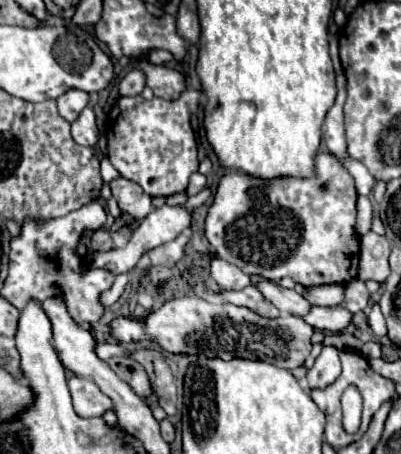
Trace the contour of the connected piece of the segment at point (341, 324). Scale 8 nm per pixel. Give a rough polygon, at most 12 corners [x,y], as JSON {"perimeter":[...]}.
{"perimeter":[[342,305],[312,307],[304,317],[318,331],[340,333],[352,313]]}

